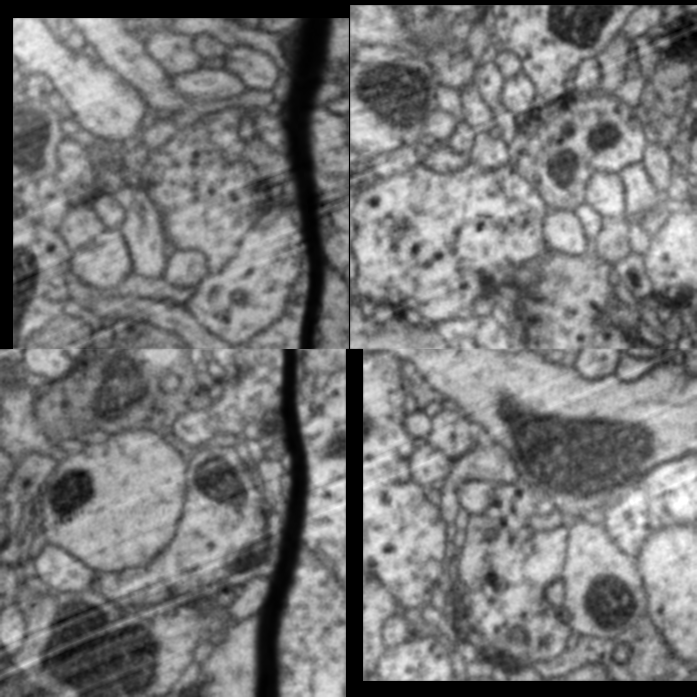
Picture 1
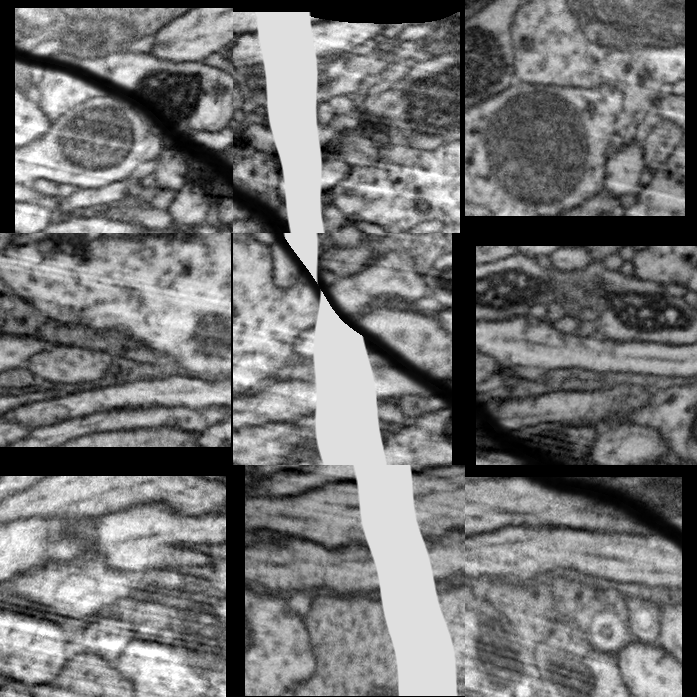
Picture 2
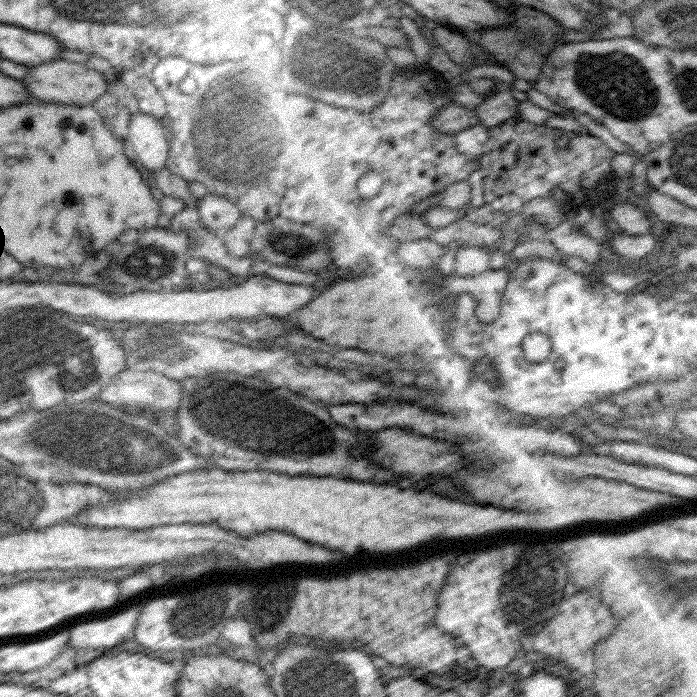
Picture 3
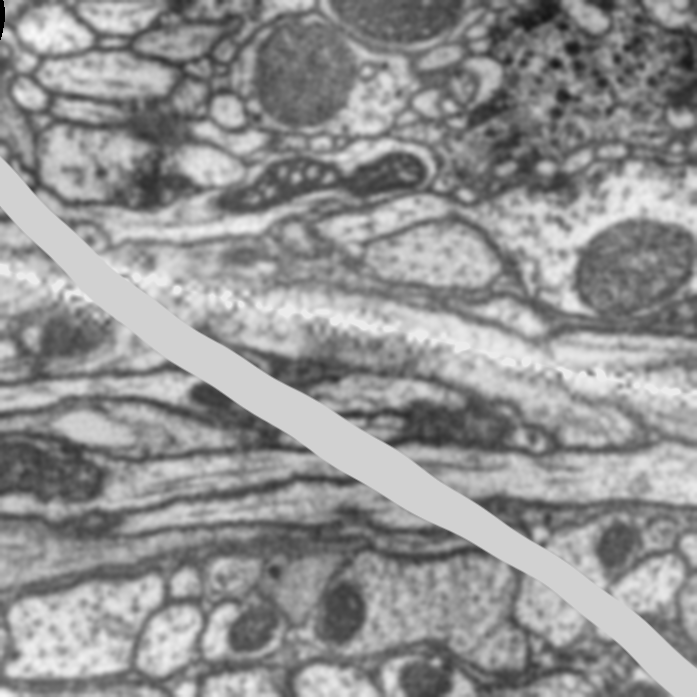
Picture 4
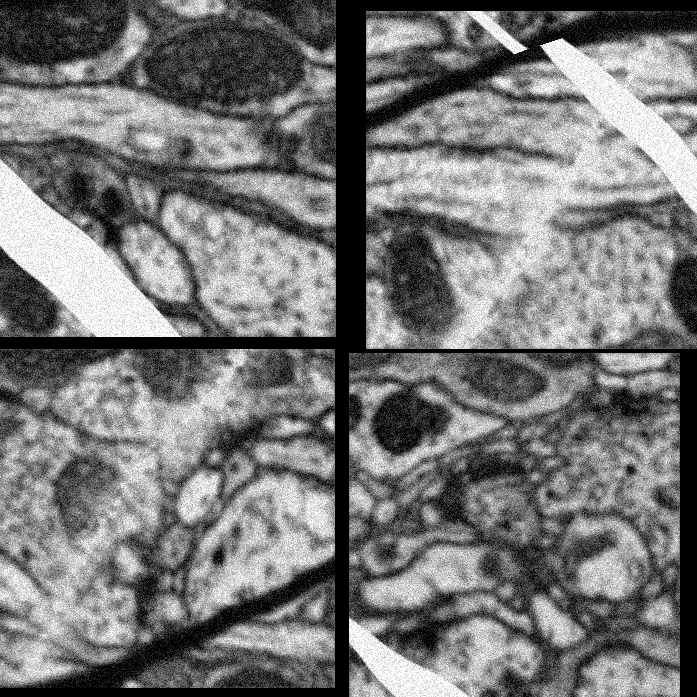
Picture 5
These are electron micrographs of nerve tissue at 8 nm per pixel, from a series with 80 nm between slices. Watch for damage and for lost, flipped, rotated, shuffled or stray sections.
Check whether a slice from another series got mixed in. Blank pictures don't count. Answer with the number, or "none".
1

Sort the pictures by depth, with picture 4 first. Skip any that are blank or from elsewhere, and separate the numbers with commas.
4, 2, 3, 5

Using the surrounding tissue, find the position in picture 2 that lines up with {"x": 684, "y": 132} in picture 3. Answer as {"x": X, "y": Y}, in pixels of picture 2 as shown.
{"x": 120, "y": 109}

